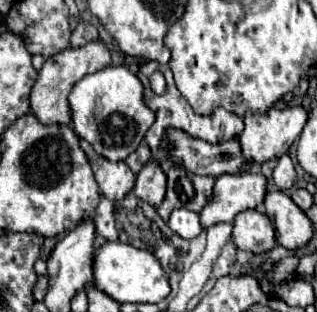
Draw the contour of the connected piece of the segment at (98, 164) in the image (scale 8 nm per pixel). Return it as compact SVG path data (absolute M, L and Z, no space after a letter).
M80 139L80 147L92 165L92 171L96 175L96 181L104 197L116 201L122 199L134 187L136 177L124 161L110 163L102 155L96 155L96 151L92 151L92 145L86 139Z

